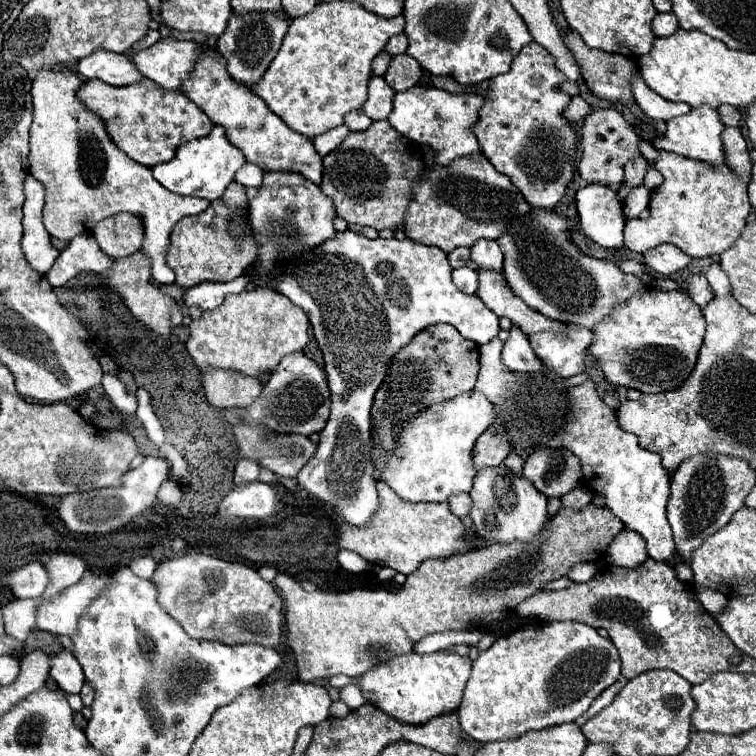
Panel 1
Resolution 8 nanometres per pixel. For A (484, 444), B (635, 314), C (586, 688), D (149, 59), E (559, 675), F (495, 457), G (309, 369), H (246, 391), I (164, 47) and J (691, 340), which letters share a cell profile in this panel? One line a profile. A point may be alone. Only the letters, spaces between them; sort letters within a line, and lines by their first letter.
A F
B J
C E
D I
G
H

